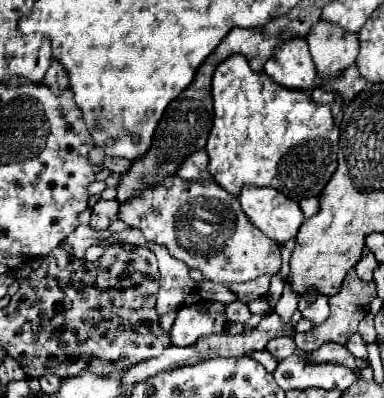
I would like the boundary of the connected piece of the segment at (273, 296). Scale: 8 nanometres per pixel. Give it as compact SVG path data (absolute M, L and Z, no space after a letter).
M273 275L273 277L271 277L271 287L269 287L269 295L267 295L267 305L269 305L269 311L267 311L265 315L271 315L271 313L273 313L273 309L275 309L277 301L281 299L283 287L285 287L283 279L281 279L279 275Z

